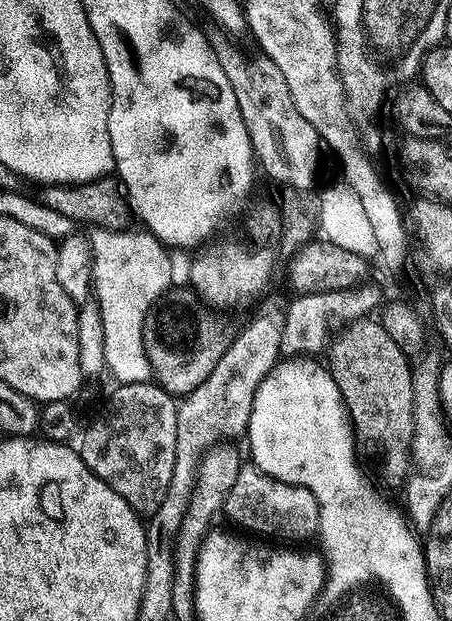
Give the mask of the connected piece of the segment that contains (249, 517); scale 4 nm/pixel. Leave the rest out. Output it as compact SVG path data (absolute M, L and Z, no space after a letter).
M254 464L240 465L237 480L233 488L229 488L229 496L223 505L223 514L229 521L236 522L240 531L283 544L303 544L306 538L314 539L319 532L319 505L313 492L270 478Z

